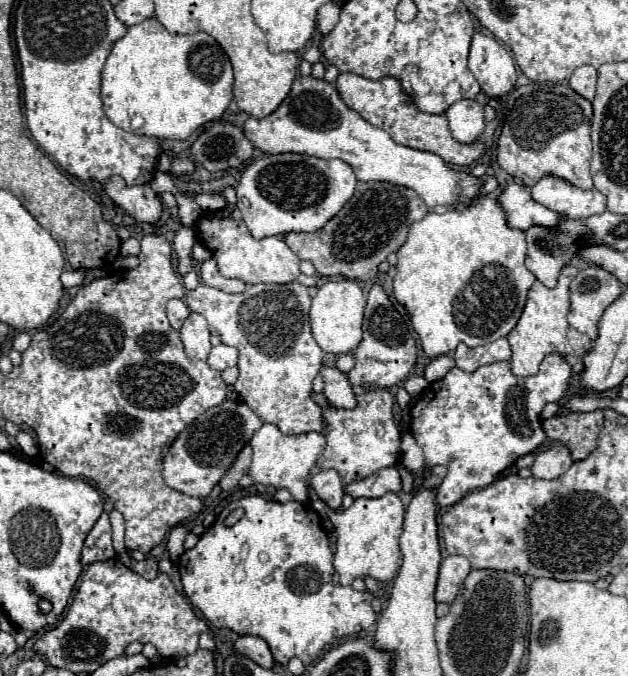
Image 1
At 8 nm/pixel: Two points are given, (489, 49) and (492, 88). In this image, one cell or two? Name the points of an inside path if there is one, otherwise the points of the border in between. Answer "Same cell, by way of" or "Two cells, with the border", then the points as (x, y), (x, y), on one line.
Same cell, by way of (492, 69)

